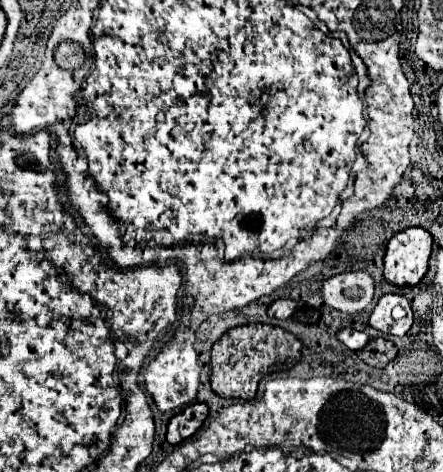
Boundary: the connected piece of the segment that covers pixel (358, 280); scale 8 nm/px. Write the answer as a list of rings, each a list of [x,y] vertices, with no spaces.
[[[364,270],[336,274],[322,282],[322,296],[330,308],[358,314],[372,302],[374,280]]]

